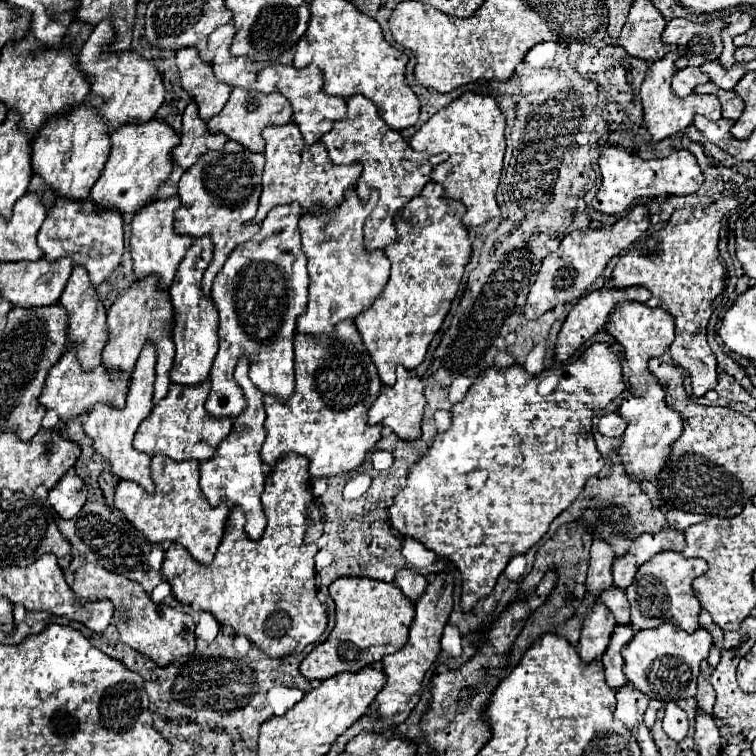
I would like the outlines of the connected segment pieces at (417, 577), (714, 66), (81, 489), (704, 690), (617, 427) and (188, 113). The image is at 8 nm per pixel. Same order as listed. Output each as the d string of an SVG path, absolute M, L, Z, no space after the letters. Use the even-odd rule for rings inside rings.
M403 568L395 574L395 584L401 588L401 592L411 600L415 602L423 590L427 588L427 580L423 574L419 574L419 570L415 568Z
M715 60L715 62L705 62L703 66L701 66L701 70L705 72L705 74L709 74L709 78L711 78L711 82L715 82L719 88L723 88L723 90L733 90L735 88L735 84L745 76L745 68L743 68L743 64L733 64L731 68L723 68L721 64L719 64L719 60Z
M73 472L65 474L55 488L49 490L49 502L61 518L73 518L87 500L87 488Z
M707 660L701 662L701 674L699 674L699 682L697 682L697 704L699 704L699 710L703 712L713 712L713 704L715 704L715 692L713 692L713 686L709 682L709 676L711 676L711 668L707 664Z
M611 412L607 416L603 416L597 424L597 430L603 434L603 436L621 436L625 432L627 424L625 420L617 414L617 412Z
M195 102L185 108L183 128L181 128L181 144L173 150L173 160L183 170L191 168L205 152L219 150L227 142L227 136L211 136L205 120L199 118Z

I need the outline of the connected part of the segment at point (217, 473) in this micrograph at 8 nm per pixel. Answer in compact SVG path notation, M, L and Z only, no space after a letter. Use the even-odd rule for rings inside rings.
M241 358L235 368L235 380L245 392L247 408L233 420L233 432L221 442L221 448L217 448L217 456L213 460L207 460L201 464L201 490L207 496L211 506L217 506L219 502L227 502L229 506L241 506L247 516L245 532L251 540L259 540L263 530L265 530L265 514L263 514L263 504L261 504L261 492L265 484L265 472L263 472L263 462L261 462L261 444L265 442L265 404L261 392L253 388L253 382L249 380L249 358Z

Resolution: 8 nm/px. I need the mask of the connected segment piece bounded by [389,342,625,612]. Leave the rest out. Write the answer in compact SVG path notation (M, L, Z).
M595 342L575 362L565 364L563 368L544 370L535 376L529 376L521 364L513 364L505 370L489 368L489 370L485 370L485 374L481 374L479 378L473 380L465 398L451 406L451 414L453 414L451 428L437 434L433 444L429 446L427 454L413 466L413 470L407 476L407 486L395 496L395 502L389 508L389 520L399 530L401 536L411 536L411 538L419 540L427 550L433 550L441 558L449 558L459 568L459 572L463 576L463 598L461 598L463 612L469 612L479 598L491 594L491 590L497 582L497 576L505 570L507 562L515 554L527 552L531 546L535 546L541 540L541 536L549 530L549 524L579 496L587 478L595 476L603 468L603 456L599 454L599 450L595 446L591 422L593 422L595 412L603 410L623 390L625 390L625 382L623 382L623 372L621 372L621 362L619 362L617 352L613 352L611 346L605 342Z

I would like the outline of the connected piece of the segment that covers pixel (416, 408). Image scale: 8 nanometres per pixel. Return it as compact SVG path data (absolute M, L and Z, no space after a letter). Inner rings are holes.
M397 366L397 382L395 386L383 386L379 398L373 402L369 410L369 424L381 424L391 428L399 438L403 440L417 440L421 436L421 420L423 420L423 408L425 408L425 396L423 396L425 384L407 368Z

